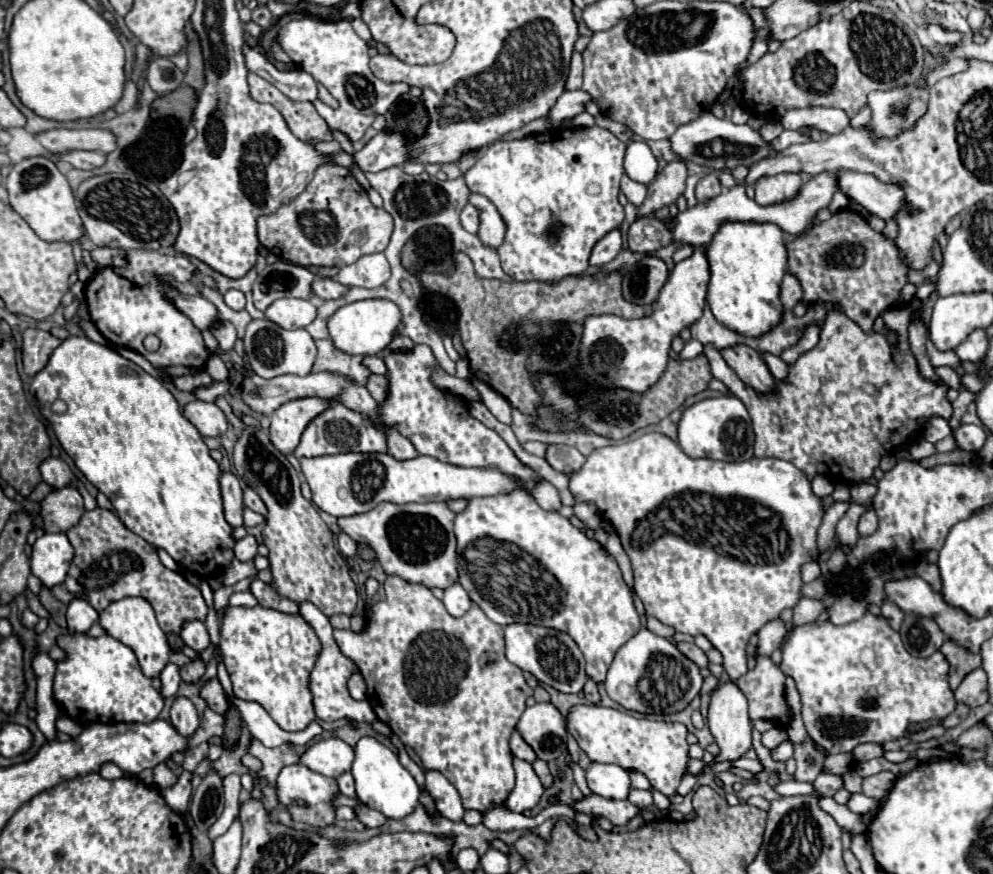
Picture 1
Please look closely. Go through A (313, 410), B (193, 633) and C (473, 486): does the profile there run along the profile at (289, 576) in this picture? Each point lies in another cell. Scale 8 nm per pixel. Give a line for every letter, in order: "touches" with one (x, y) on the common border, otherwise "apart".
A: touches (273, 444)
B: apart
C: touches (314, 504)

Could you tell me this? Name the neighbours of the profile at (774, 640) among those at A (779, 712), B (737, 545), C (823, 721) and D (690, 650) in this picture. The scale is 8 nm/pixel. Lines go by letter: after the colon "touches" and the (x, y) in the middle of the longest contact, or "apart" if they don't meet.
A: touches (761, 656)
B: touches (766, 623)
C: touches (785, 638)
D: apart

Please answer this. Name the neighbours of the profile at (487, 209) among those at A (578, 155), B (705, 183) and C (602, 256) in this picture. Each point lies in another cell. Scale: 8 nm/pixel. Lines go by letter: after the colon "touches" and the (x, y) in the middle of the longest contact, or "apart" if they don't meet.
A: touches (499, 213)
B: apart
C: apart

